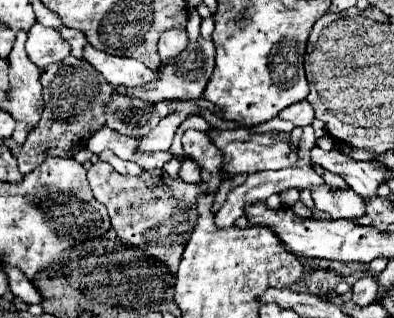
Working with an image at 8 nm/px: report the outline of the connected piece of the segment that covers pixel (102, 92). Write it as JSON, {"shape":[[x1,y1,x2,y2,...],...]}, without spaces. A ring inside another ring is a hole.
{"shape":[[74,56,64,58,62,62,54,62,42,68,44,86,44,112,38,126,28,134,22,150,18,154,18,170,22,174,32,172,40,162,50,156,66,156,74,158,74,154,86,146,90,136,100,130,106,122,106,106,112,100,114,86,110,86,94,66,86,60,78,60]]}

